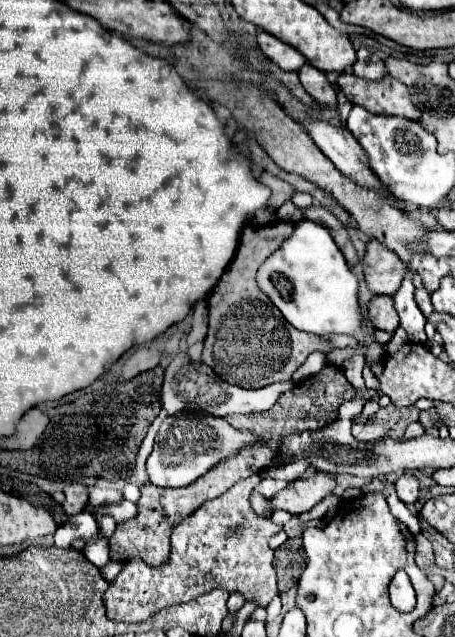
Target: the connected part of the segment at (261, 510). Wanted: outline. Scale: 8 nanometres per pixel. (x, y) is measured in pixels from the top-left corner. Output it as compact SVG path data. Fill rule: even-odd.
M253 490L253 492L251 492L251 496L249 496L249 502L251 502L251 508L253 508L259 516L269 516L269 514L271 514L271 512L267 512L267 506L265 506L265 504L267 504L267 500L265 500L259 492L255 492L255 490Z

